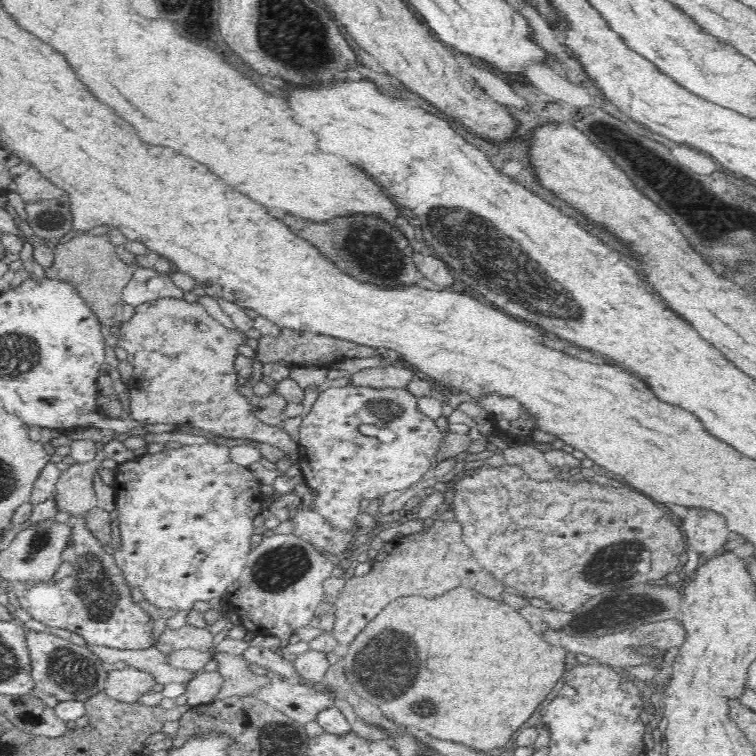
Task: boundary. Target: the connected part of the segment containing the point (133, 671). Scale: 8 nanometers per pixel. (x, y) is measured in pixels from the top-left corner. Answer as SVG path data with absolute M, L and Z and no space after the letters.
M130 665L118 670L109 666L103 692L108 693L112 698L117 698L118 701L132 702L136 694L150 691L155 683L150 670L146 672L146 670L138 670Z

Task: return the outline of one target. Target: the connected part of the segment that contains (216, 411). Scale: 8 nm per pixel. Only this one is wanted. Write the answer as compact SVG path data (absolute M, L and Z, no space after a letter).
M160 298L136 304L130 320L121 322L117 335L118 346L126 351L128 362L132 364L132 389L128 391L128 417L146 423L173 424L189 429L199 428L214 433L216 437L250 438L270 444L284 454L285 462L296 462L297 445L290 434L279 425L268 425L249 413L247 398L237 393L234 368L236 344L242 341L240 332L231 331L206 312L200 303L189 303L184 299Z

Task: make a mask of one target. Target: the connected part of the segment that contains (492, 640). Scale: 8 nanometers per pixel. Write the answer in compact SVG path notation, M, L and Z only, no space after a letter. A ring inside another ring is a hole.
M452 586L448 590L444 590L440 596L428 595L426 598L422 594L402 594L392 598L392 602L388 602L386 606L382 606L382 612L376 614L372 620L368 620L364 624L366 628L360 628L349 640L348 644L341 648L340 653L343 655L340 661L335 664L328 664L326 668L326 680L332 682L338 692L343 694L350 690L357 689L362 693L363 697L368 699L368 702L373 703L380 708L381 713L387 716L392 722L408 726L409 728L419 728L426 730L430 735L460 743L461 745L475 748L475 750L488 751L490 749L501 748L509 741L512 734L518 730L519 726L524 723L531 714L536 710L536 707L546 698L551 692L554 685L559 679L564 679L566 670L564 666L566 650L560 645L554 646L542 639L542 636L536 634L532 629L530 622L526 617L522 616L520 611L517 611L515 606L504 604L500 600L494 600L490 596L478 594L474 590L468 590L468 587ZM424 702L430 704L430 714L420 714L424 708Z

